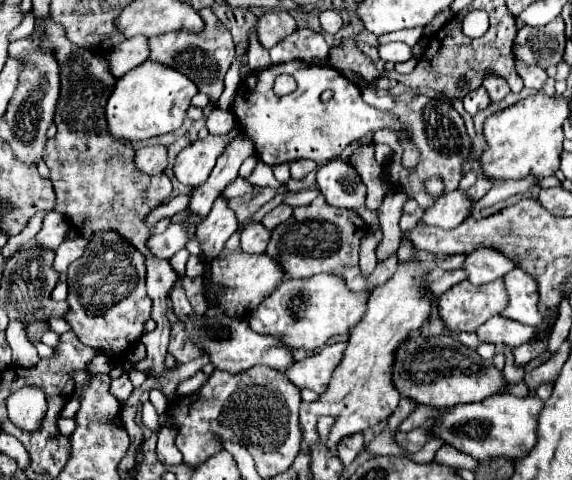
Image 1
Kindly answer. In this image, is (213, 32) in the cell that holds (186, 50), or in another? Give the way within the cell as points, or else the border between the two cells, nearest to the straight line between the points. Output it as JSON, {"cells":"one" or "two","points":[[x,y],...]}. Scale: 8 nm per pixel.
{"cells":"one","points":[[198,41]]}

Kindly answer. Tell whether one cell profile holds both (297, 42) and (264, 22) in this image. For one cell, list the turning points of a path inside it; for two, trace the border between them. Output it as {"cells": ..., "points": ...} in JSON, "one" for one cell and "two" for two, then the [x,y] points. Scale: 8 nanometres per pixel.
{"cells":"two","points":[[269,50],[272,47],[275,47],[275,44],[282,42],[288,35],[294,33],[294,31],[296,31],[296,29],[299,26]]}

